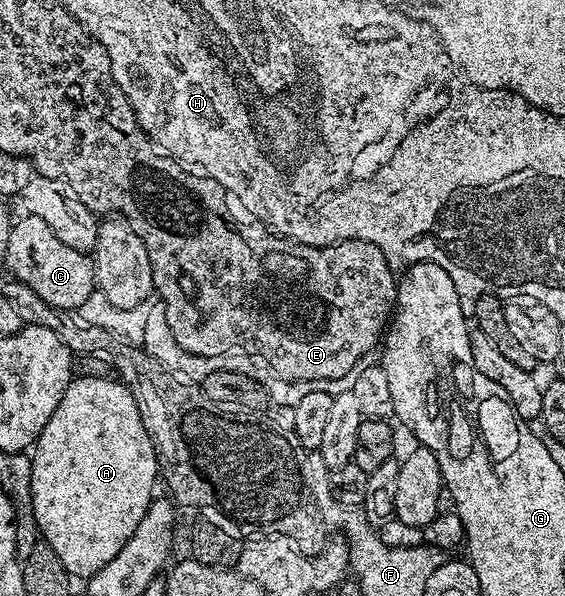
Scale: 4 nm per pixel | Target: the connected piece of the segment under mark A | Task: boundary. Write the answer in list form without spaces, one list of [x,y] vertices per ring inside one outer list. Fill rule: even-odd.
[[[77,376],[70,380],[63,398],[59,398],[59,406],[55,406],[55,414],[51,414],[47,426],[43,426],[43,434],[39,434],[37,443],[31,449],[31,459],[33,462],[31,466],[31,498],[33,499],[33,513],[35,514],[40,539],[47,546],[51,546],[51,550],[55,550],[55,554],[59,554],[59,562],[63,562],[63,566],[69,572],[70,577],[82,576],[82,578],[88,578],[94,576],[96,572],[103,570],[103,566],[107,566],[107,562],[111,562],[111,558],[115,558],[115,554],[119,554],[119,550],[123,550],[123,546],[127,546],[127,538],[131,538],[131,534],[135,534],[135,526],[139,526],[143,514],[147,514],[149,505],[155,499],[153,487],[159,484],[157,452],[153,449],[152,438],[149,437],[143,426],[139,406],[135,402],[129,387],[122,384],[120,379],[117,378]]]

